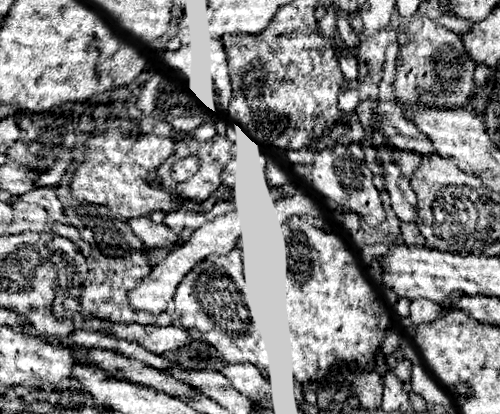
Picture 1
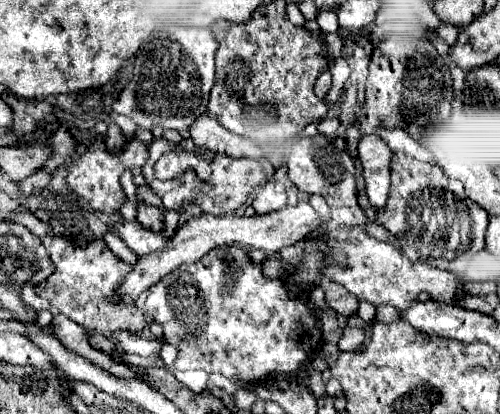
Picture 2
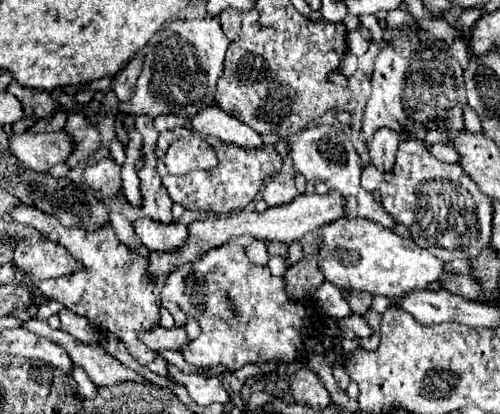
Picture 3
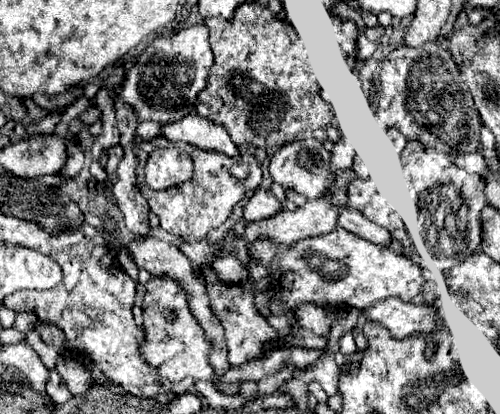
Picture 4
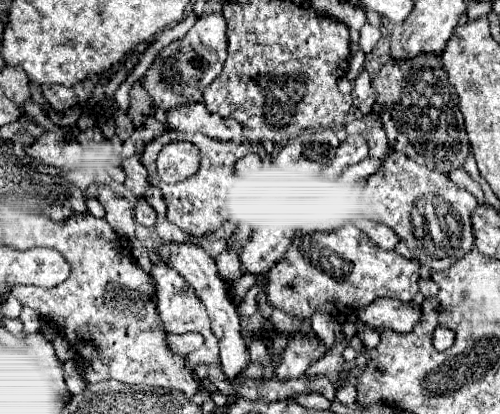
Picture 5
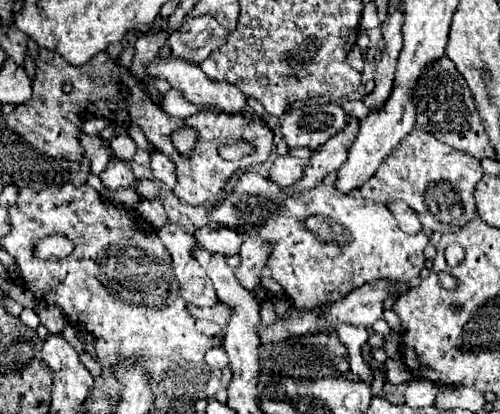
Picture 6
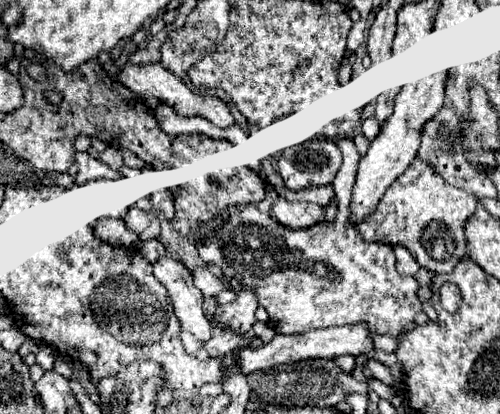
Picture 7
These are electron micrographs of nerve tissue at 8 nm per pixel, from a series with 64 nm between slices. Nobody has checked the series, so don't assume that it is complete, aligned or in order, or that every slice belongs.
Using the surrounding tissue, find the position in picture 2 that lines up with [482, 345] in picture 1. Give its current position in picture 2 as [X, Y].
[442, 355]

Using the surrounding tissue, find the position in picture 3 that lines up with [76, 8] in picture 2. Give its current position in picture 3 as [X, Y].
[82, 3]

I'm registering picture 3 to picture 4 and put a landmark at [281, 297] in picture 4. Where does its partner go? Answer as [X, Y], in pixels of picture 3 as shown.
[300, 284]

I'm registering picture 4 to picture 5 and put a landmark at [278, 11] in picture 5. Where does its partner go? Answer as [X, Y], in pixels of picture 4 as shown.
[264, 18]

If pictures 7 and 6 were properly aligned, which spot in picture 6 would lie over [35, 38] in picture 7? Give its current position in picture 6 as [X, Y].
[46, 26]

